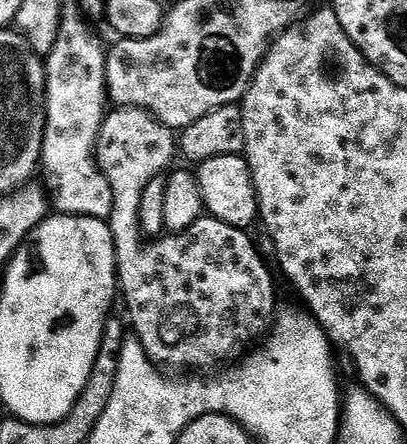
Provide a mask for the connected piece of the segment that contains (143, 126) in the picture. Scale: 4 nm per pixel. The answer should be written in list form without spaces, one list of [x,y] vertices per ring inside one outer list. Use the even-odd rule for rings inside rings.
[[[117,107],[106,114],[101,132],[97,138],[95,158],[97,167],[111,185],[113,197],[123,197],[127,189],[125,185],[135,183],[137,195],[143,197],[143,189],[147,189],[147,181],[151,177],[166,172],[173,155],[178,154],[179,143],[172,127],[166,127],[152,113],[138,107]]]

